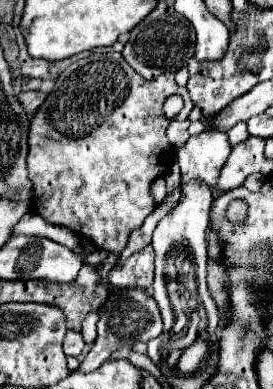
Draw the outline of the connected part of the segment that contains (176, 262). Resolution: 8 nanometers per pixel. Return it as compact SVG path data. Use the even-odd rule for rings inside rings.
M193 180L193 184L183 184L181 190L183 190L183 194L181 194L181 200L177 202L177 206L157 224L157 228L153 232L153 250L155 250L153 300L159 304L165 330L173 328L179 312L187 314L189 320L193 318L191 314L201 314L199 318L203 318L203 322L207 322L209 334L215 340L217 338L215 332L217 332L221 316L217 312L217 304L213 304L213 300L211 300L213 296L209 296L207 285L207 229L209 228L209 208L213 202L213 194L211 194L211 188L205 188L205 184L197 184L197 180Z

